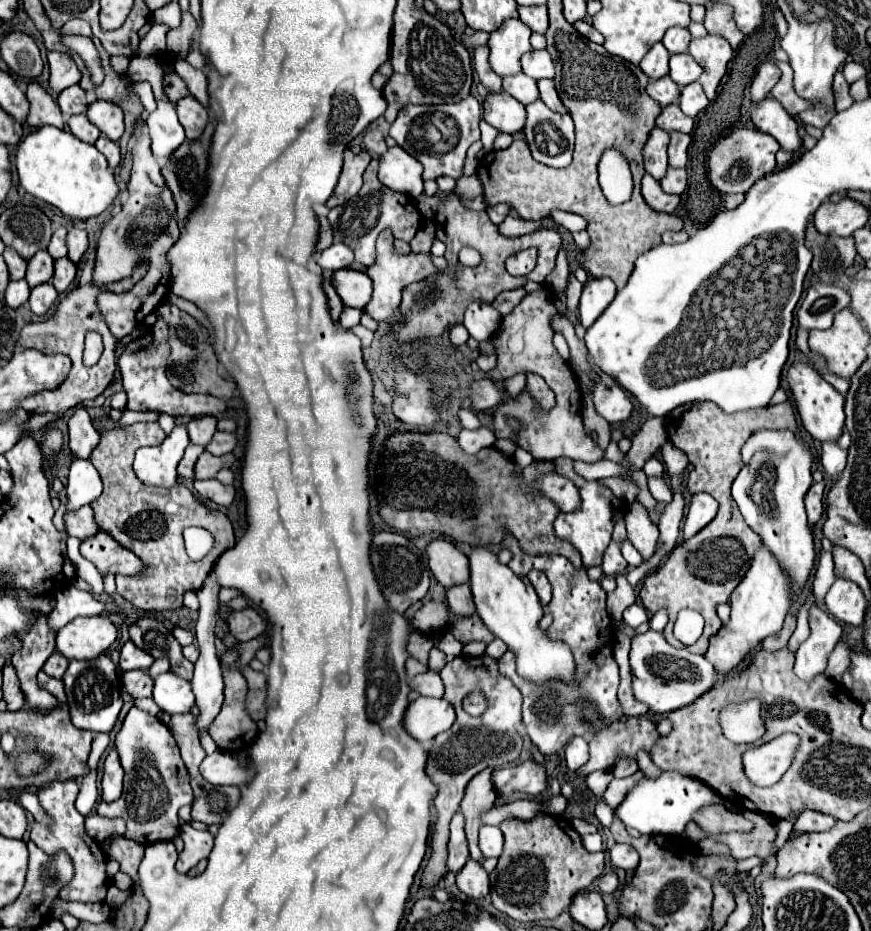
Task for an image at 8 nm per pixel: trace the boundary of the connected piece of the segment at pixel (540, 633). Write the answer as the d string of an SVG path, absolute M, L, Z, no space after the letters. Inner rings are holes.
M473 546L467 558L471 572L469 584L477 614L493 632L493 636L501 638L509 646L509 650L515 652L519 676L529 678L533 682L543 682L547 678L561 678L563 682L569 682L575 672L573 654L567 644L553 642L547 638L545 630L539 630L537 622L541 620L543 610L531 582L525 582L509 566L501 564L497 560L497 554L485 546Z

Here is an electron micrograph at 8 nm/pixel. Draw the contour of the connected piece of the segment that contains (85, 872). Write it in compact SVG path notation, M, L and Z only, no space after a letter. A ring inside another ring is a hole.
M75 778L65 780L65 782L51 782L51 784L43 784L37 788L37 798L41 808L45 810L45 814L49 816L49 824L41 824L41 822L33 822L31 824L31 840L45 850L47 854L55 854L57 850L65 850L75 866L75 876L71 880L71 884L67 884L61 892L59 898L65 902L103 902L105 894L107 894L107 874L105 874L105 852L101 848L101 844L97 840L93 840L87 832L85 832L85 824L83 824L83 816L75 810L75 798L79 794L79 784Z

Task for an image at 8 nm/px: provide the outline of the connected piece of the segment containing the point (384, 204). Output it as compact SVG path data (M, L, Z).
M375 156L365 170L365 176L363 176L365 184L359 190L359 194L329 212L329 222L333 226L335 236L353 248L355 260L361 262L363 266L371 266L375 262L375 240L379 232L391 230L395 238L409 242L421 226L421 216L415 202L409 196L383 186L377 178L377 168L379 168L379 158Z

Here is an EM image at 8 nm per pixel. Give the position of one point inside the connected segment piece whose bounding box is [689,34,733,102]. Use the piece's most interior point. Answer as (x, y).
(713, 53)

